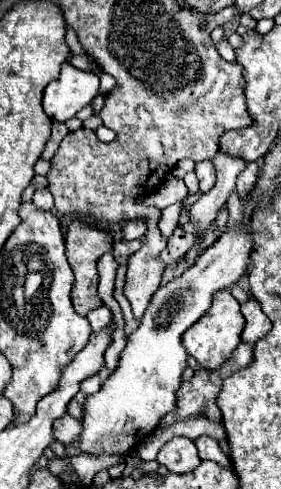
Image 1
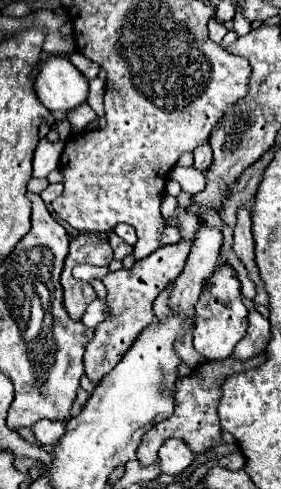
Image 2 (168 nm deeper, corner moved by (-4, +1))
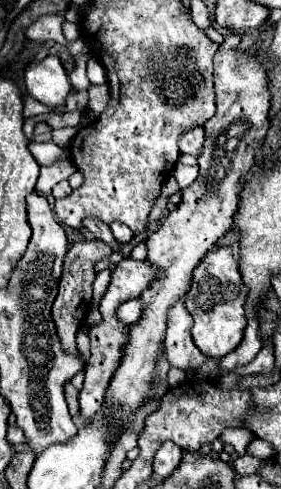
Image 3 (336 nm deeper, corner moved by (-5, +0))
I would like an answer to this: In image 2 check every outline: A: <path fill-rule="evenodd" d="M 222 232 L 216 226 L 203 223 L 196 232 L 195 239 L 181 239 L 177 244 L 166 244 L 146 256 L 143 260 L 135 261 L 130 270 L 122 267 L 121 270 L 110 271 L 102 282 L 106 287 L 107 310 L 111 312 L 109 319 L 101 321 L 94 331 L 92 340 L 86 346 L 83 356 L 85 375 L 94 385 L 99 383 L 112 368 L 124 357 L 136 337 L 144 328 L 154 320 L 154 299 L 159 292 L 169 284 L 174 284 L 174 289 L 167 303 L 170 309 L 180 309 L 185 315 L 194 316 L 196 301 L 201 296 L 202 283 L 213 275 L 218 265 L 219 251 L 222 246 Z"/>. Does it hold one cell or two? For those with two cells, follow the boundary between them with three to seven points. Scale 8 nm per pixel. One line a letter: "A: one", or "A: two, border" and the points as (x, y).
A: two, border (192, 242), (181, 272), (173, 283)

